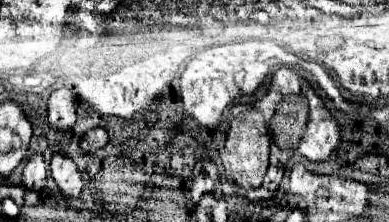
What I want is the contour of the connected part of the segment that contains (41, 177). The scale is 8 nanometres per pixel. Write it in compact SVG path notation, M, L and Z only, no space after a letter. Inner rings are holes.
M34 154L26 166L24 166L24 180L22 180L26 190L42 190L46 186L46 164L40 154Z

